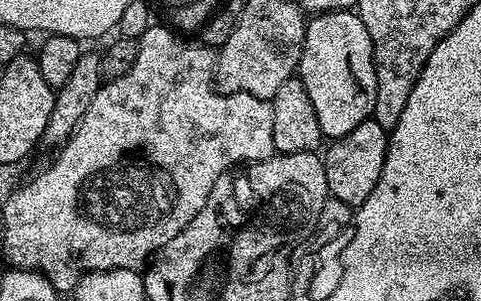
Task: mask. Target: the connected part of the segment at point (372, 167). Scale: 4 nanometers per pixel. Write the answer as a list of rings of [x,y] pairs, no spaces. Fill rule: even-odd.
[[[374,117],[367,118],[353,132],[345,132],[345,136],[334,139],[322,155],[325,168],[327,192],[330,197],[341,200],[345,205],[357,208],[369,200],[369,192],[377,188],[377,180],[381,180],[381,168],[387,155],[387,140],[389,131],[381,128]]]

